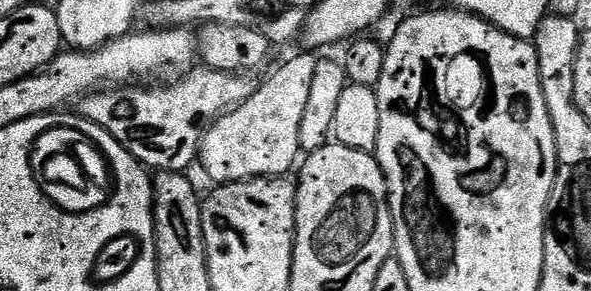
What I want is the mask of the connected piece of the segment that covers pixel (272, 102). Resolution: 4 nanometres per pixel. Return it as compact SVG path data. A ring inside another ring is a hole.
M302 54L306 55L288 60L275 75L260 83L248 101L239 103L210 126L202 139L200 167L202 163L211 184L282 177L294 162L299 162L300 121L304 121L304 105L308 105L308 93L318 64L318 59L310 56L313 54Z

